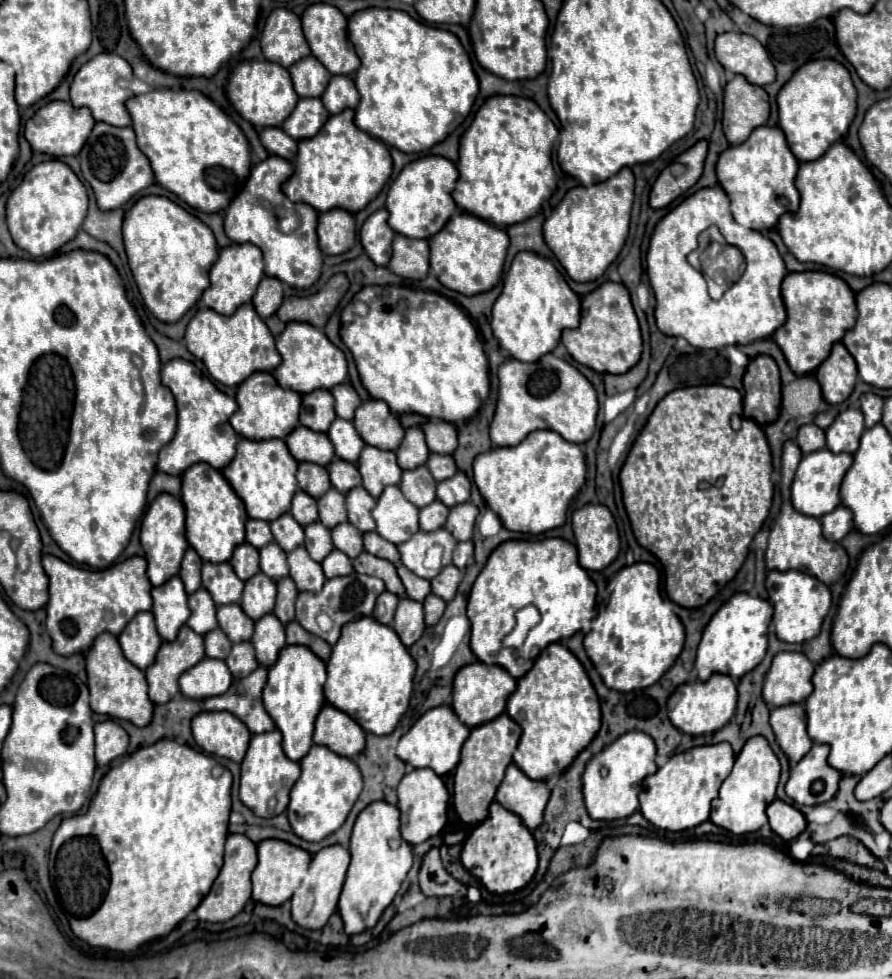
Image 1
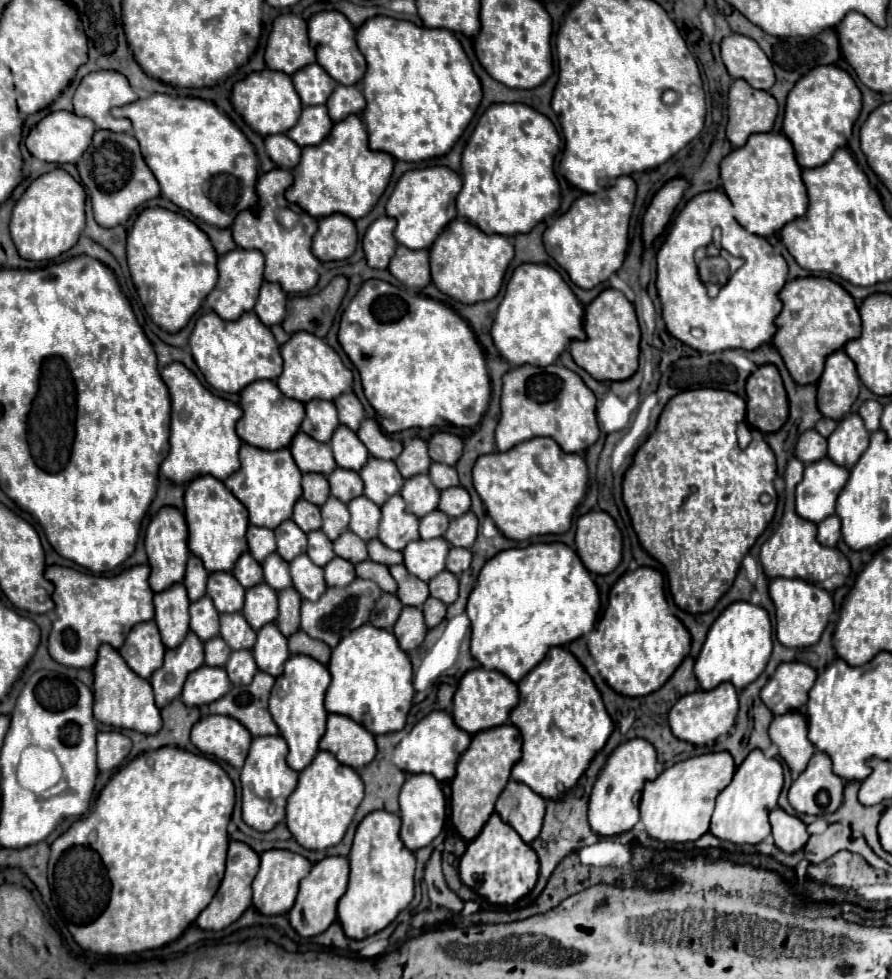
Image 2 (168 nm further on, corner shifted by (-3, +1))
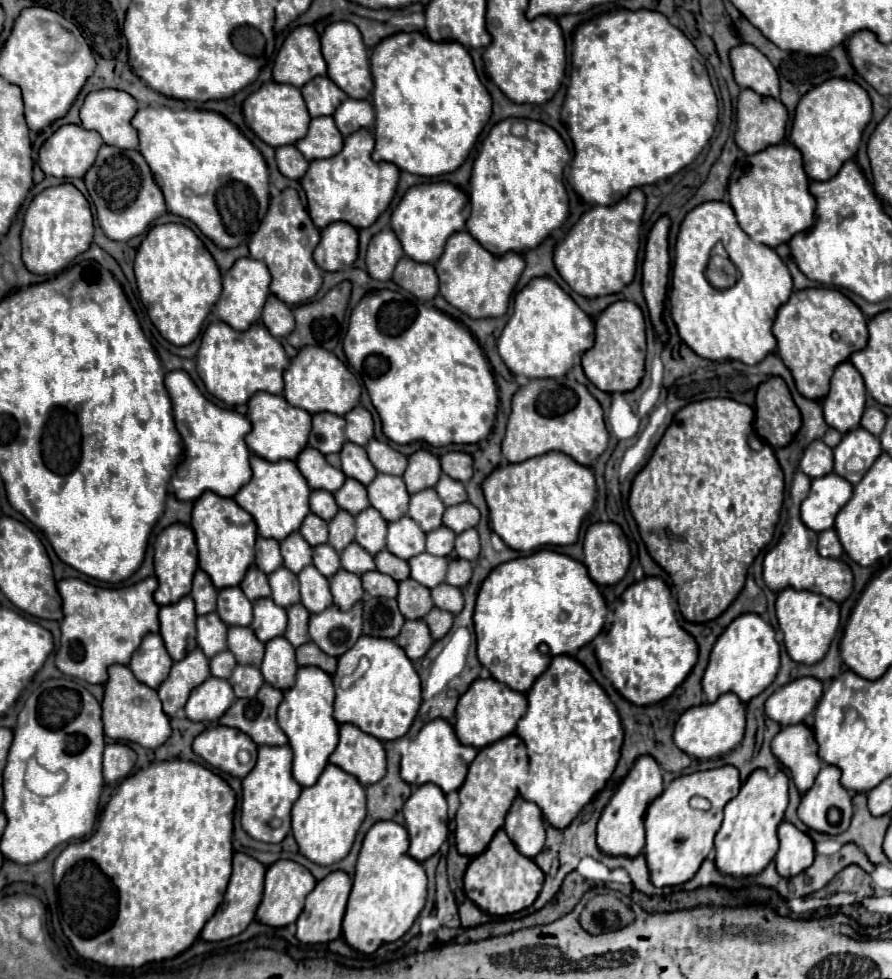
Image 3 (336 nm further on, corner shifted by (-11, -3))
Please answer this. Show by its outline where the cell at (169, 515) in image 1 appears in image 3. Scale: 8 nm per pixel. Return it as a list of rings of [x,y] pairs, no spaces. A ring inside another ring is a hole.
[[[181,523],[169,525],[155,541],[155,577],[159,581],[159,589],[155,591],[155,603],[167,605],[187,595],[191,591],[191,579],[195,571],[197,571],[197,547],[193,531]]]

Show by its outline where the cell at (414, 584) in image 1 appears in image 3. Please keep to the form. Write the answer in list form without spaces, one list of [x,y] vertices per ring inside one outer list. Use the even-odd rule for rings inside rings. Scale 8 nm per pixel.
[[[405,579],[399,583],[399,595],[397,595],[399,611],[405,619],[423,619],[433,609],[431,591],[413,579]]]

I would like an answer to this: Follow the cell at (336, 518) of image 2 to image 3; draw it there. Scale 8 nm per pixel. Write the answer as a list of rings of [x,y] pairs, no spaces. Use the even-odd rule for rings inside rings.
[[[339,511],[329,521],[329,545],[341,553],[355,539],[355,521],[347,511]]]

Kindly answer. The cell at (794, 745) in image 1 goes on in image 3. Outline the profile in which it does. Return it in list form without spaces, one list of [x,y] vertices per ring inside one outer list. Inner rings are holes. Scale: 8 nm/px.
[[[803,723],[783,727],[779,735],[775,735],[771,751],[791,771],[795,787],[801,795],[805,795],[821,769],[813,731]]]

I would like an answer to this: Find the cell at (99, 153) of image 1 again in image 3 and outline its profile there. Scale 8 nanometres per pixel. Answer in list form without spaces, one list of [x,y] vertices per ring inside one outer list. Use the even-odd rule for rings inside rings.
[[[111,145],[99,149],[95,165],[85,175],[89,197],[97,211],[103,233],[113,241],[129,241],[149,229],[149,225],[165,213],[161,189],[155,185],[149,165],[139,151],[125,151]]]

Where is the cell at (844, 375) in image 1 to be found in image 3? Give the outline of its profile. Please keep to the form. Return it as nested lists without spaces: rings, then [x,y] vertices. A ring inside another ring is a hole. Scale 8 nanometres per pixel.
[[[849,361],[841,363],[831,377],[831,391],[821,401],[827,425],[841,435],[859,427],[865,399],[867,393],[859,371]]]

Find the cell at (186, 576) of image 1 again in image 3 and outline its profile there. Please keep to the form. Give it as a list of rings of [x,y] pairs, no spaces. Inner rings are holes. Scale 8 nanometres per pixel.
[[[197,569],[195,579],[193,579],[193,591],[191,597],[195,601],[195,611],[197,615],[207,615],[215,611],[215,599],[217,599],[217,589],[213,587],[209,575],[201,569]]]

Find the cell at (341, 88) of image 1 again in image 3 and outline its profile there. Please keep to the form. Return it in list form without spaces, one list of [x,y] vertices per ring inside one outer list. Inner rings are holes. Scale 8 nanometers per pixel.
[[[345,99],[335,115],[333,115],[339,131],[343,137],[359,131],[359,129],[367,129],[375,123],[375,113],[373,107],[367,101],[357,101],[357,99]]]

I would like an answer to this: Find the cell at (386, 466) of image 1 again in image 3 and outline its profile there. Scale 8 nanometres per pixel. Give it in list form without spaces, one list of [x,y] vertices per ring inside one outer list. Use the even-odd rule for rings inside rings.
[[[379,473],[373,483],[367,485],[367,493],[371,507],[375,507],[387,523],[401,519],[407,513],[409,493],[401,477]]]

